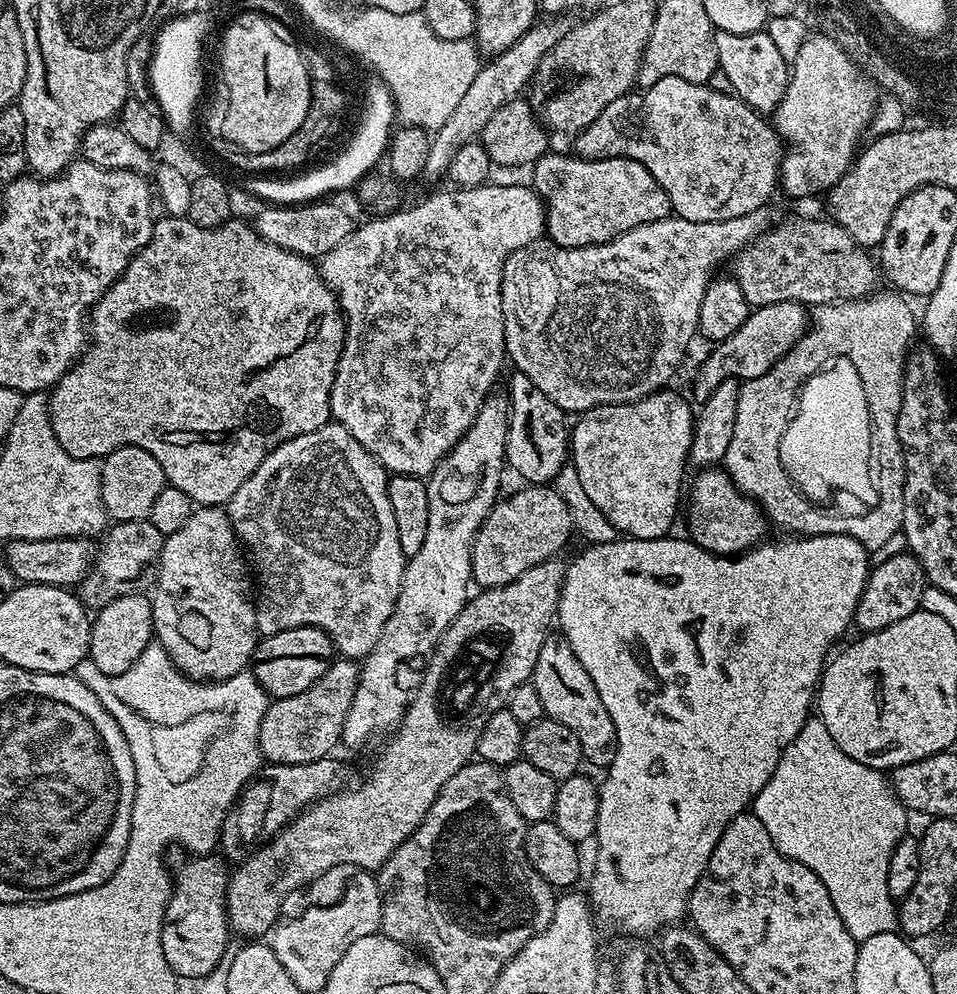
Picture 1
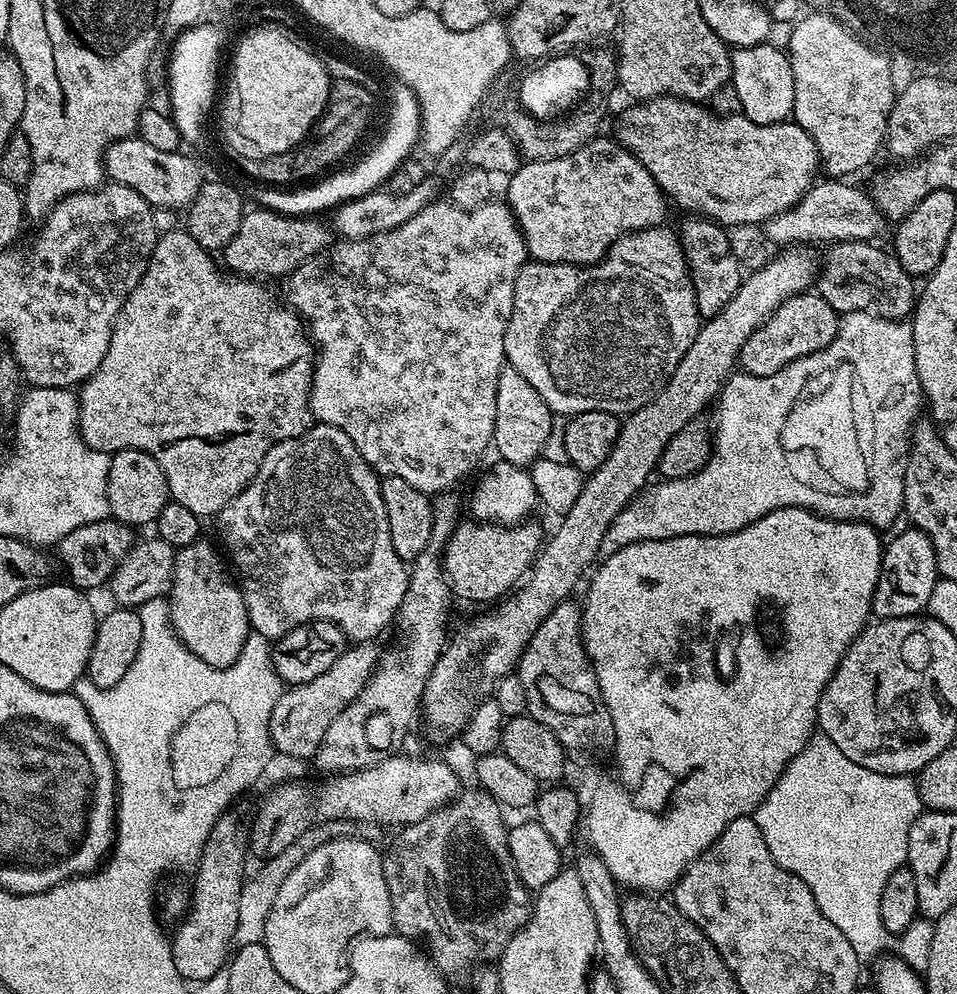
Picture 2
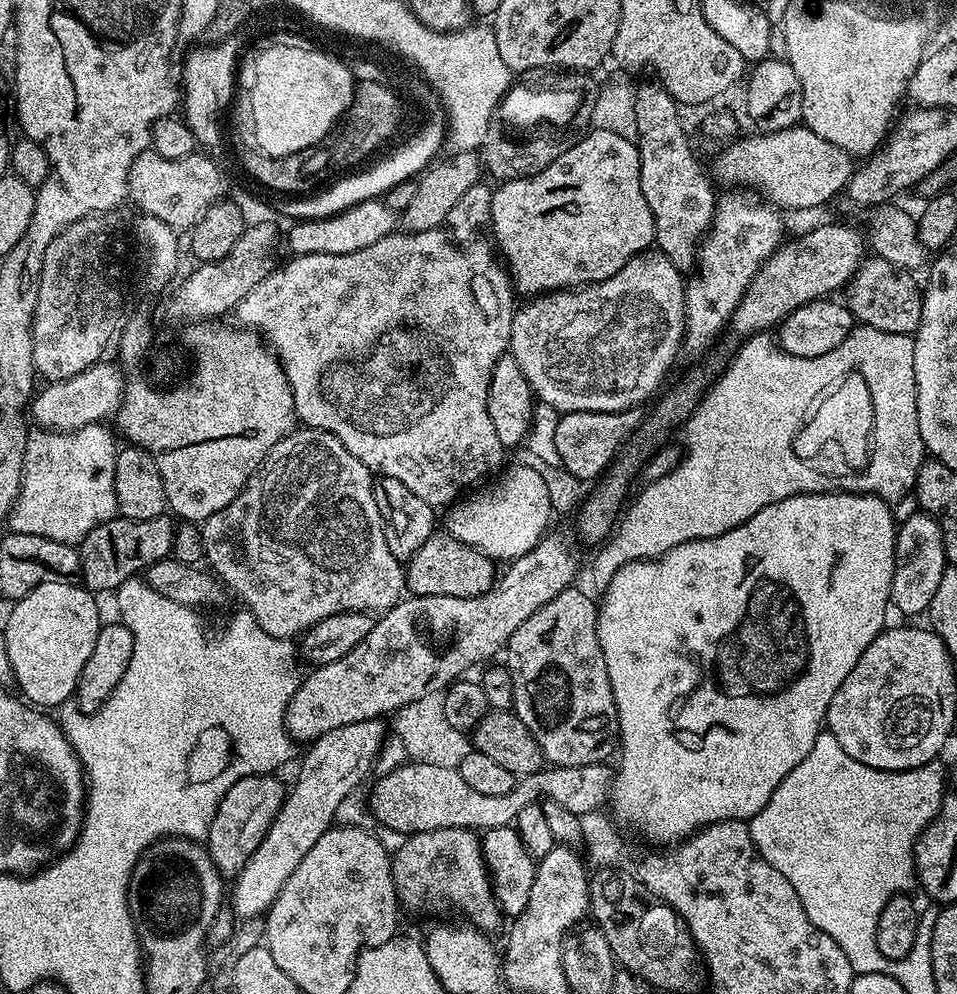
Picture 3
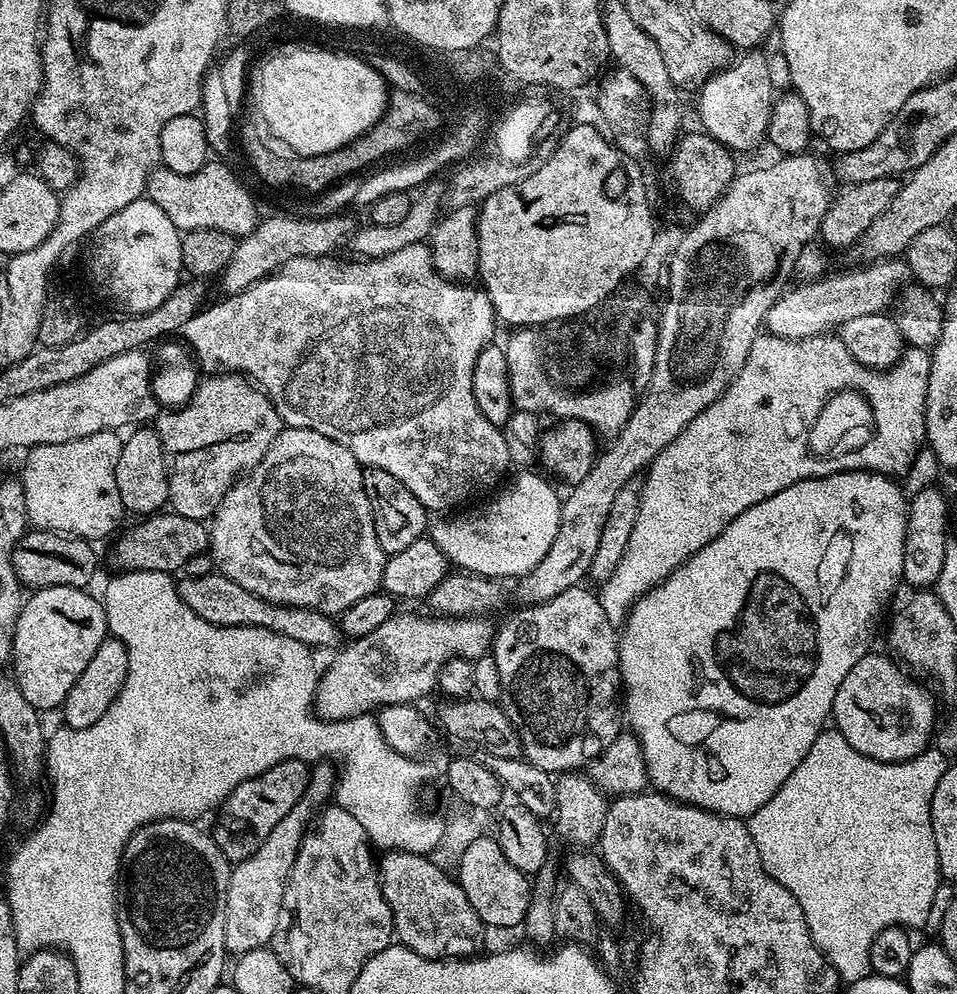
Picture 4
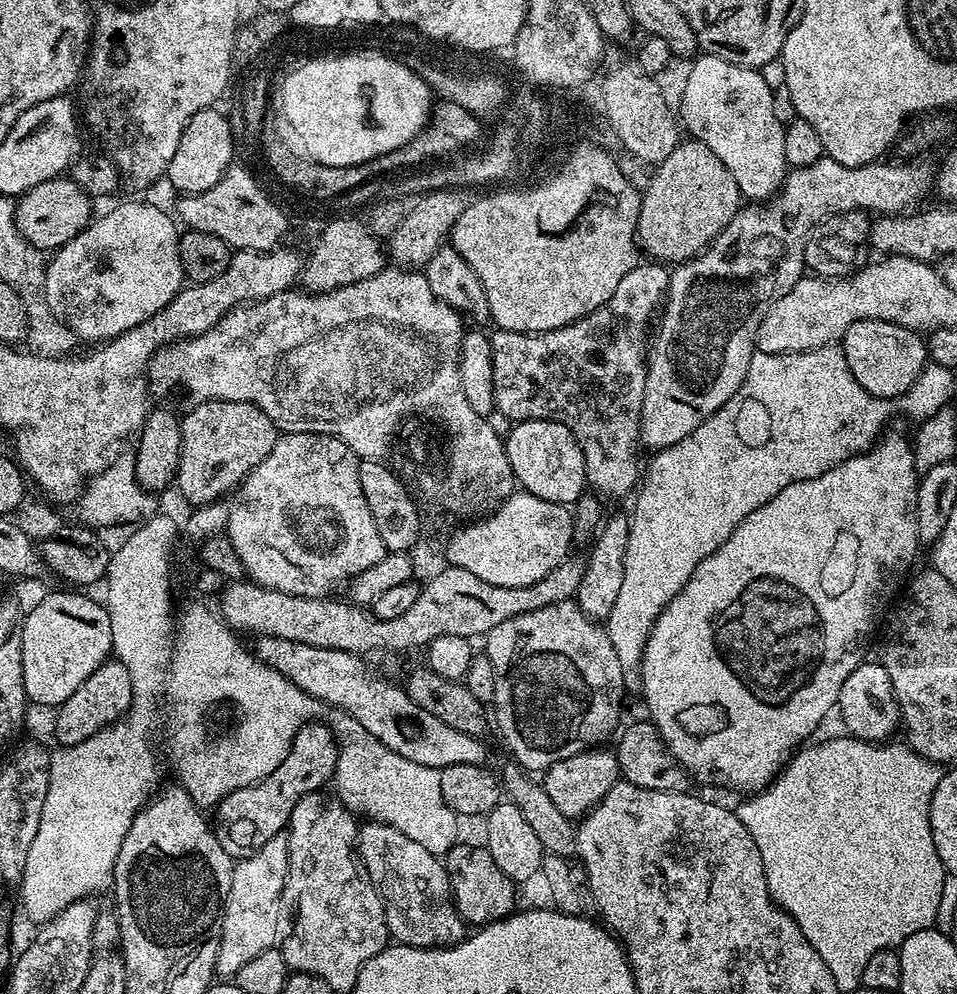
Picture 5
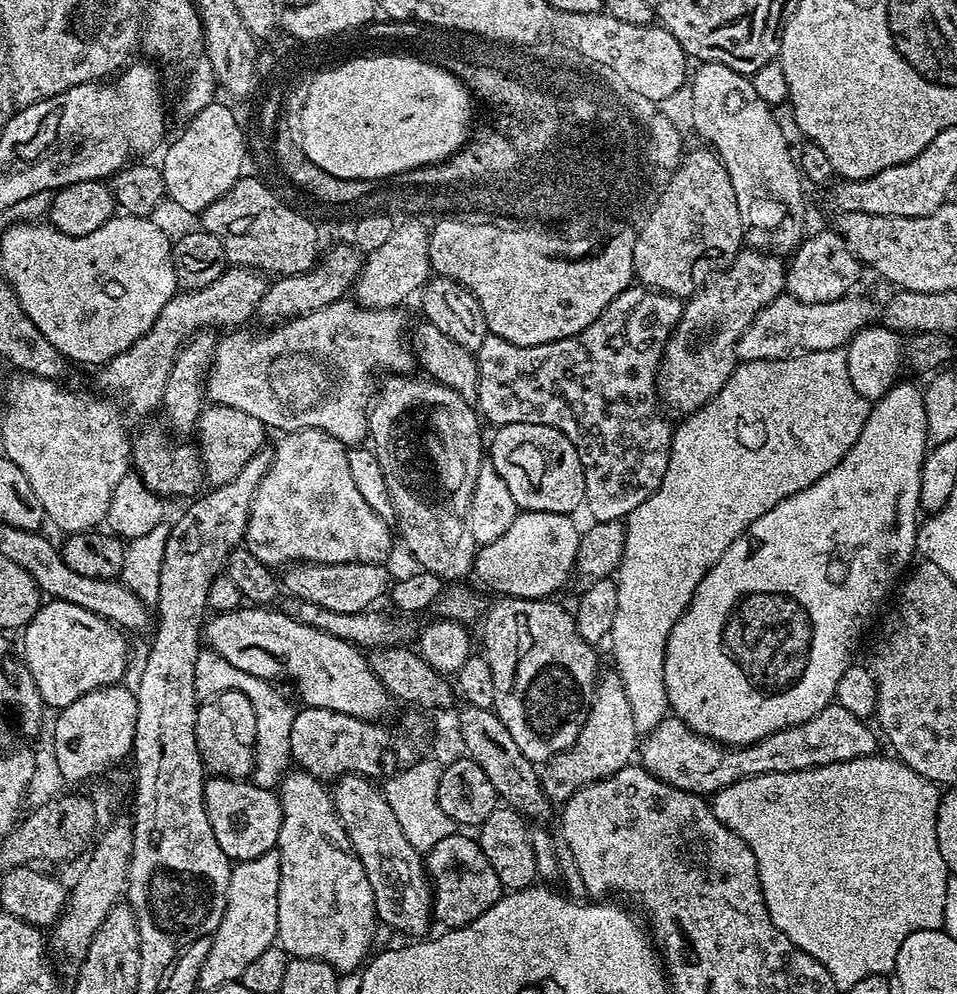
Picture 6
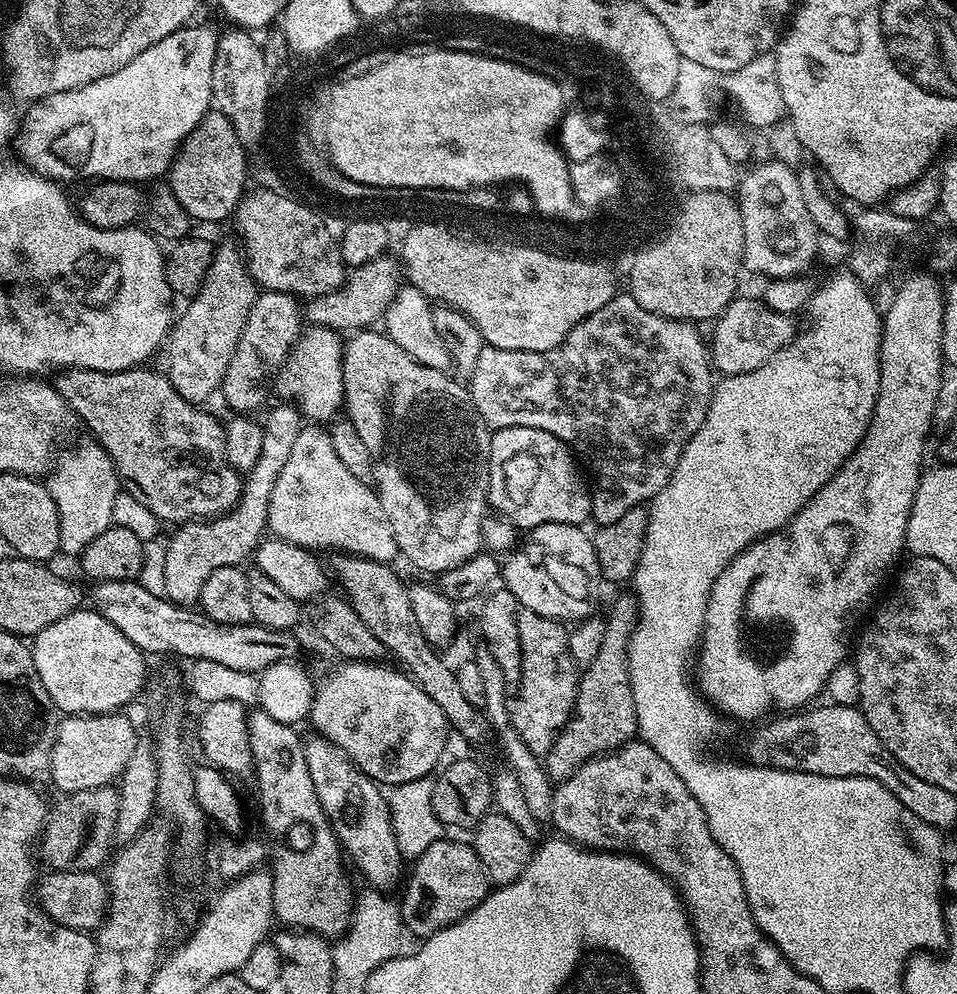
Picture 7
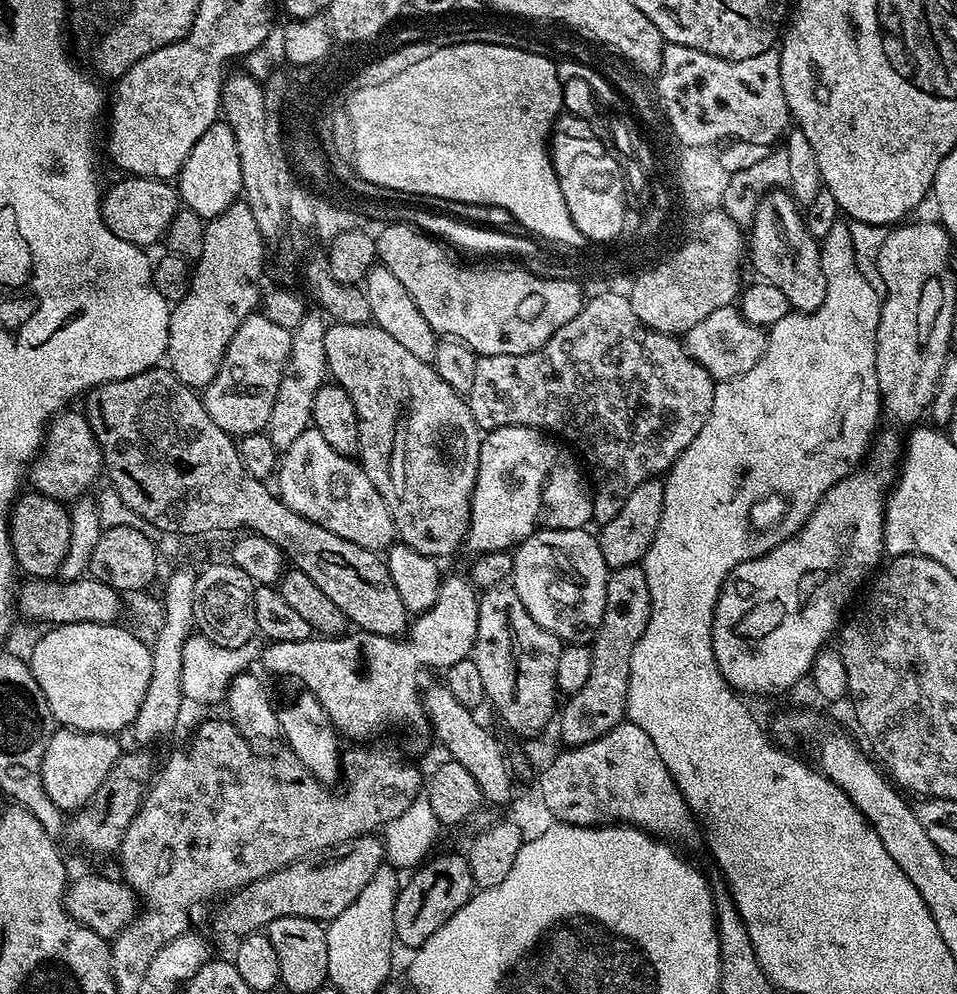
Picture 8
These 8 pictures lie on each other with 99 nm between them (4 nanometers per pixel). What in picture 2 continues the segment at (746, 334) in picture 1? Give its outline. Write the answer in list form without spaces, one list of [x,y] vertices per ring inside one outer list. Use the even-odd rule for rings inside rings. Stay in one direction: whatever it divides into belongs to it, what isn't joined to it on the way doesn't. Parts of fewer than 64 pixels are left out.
[[[815,290],[800,292],[794,298],[786,298],[782,306],[768,320],[762,322],[740,351],[739,367],[749,376],[769,376],[782,366],[810,354],[822,351],[834,342],[840,321],[838,314]],[[744,367],[744,368],[743,368]]]

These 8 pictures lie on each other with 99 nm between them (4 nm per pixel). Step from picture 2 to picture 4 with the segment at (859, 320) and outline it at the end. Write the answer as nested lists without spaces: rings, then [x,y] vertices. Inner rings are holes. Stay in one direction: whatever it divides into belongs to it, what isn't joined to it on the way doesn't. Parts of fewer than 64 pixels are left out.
[[[767,334],[757,335],[756,341],[750,346],[750,354],[746,358],[742,370],[738,370],[738,374],[732,379],[728,389],[713,404],[706,406],[706,410],[702,410],[702,414],[698,414],[698,418],[694,418],[694,422],[690,422],[690,426],[686,426],[686,430],[682,430],[682,434],[678,434],[678,438],[674,438],[674,442],[670,442],[670,446],[666,446],[666,450],[662,450],[662,454],[658,454],[658,458],[654,458],[652,463],[648,465],[644,476],[642,494],[640,495],[638,519],[634,521],[634,530],[630,533],[630,543],[626,546],[626,554],[622,554],[622,562],[618,562],[617,569],[613,570],[608,579],[603,581],[598,588],[602,610],[606,610],[606,618],[610,618],[612,624],[623,625],[625,618],[628,616],[628,611],[634,606],[634,602],[638,597],[644,596],[654,586],[662,583],[671,572],[678,570],[678,566],[682,566],[690,557],[698,554],[698,550],[702,550],[702,546],[706,546],[714,538],[718,538],[718,534],[722,534],[722,530],[726,530],[726,526],[730,526],[730,522],[734,522],[734,518],[738,518],[738,514],[742,514],[742,510],[750,510],[750,506],[758,506],[758,502],[766,502],[766,498],[778,494],[778,490],[786,490],[786,486],[794,486],[794,482],[814,480],[816,477],[822,476],[823,465],[818,465],[805,456],[805,429],[808,428],[808,424],[811,424],[812,417],[816,416],[817,408],[820,408],[824,397],[827,396],[828,392],[836,392],[836,388],[846,388],[848,384],[852,384],[853,387],[864,388],[864,391],[868,392],[868,396],[871,396],[873,408],[876,410],[880,435],[876,438],[875,443],[868,445],[867,451],[863,452],[859,462],[869,472],[880,472],[883,476],[893,478],[904,477],[908,468],[914,462],[915,456],[919,454],[926,444],[924,411],[926,410],[927,380],[930,368],[930,352],[926,348],[905,347],[900,354],[900,359],[896,361],[893,368],[873,370],[864,364],[858,363],[846,350],[846,346],[840,341],[839,335],[836,334],[811,336],[809,340],[787,340],[786,338],[778,338]]]

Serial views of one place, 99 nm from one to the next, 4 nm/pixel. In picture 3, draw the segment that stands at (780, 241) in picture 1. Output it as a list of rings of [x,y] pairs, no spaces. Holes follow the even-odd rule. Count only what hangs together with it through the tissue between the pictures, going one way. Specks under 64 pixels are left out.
[[[873,255],[865,259],[860,268],[853,274],[846,285],[848,300],[846,307],[852,311],[853,317],[861,325],[877,328],[890,334],[906,334],[912,336],[922,318],[921,285],[916,285],[916,280],[911,271],[899,268],[882,257]]]

